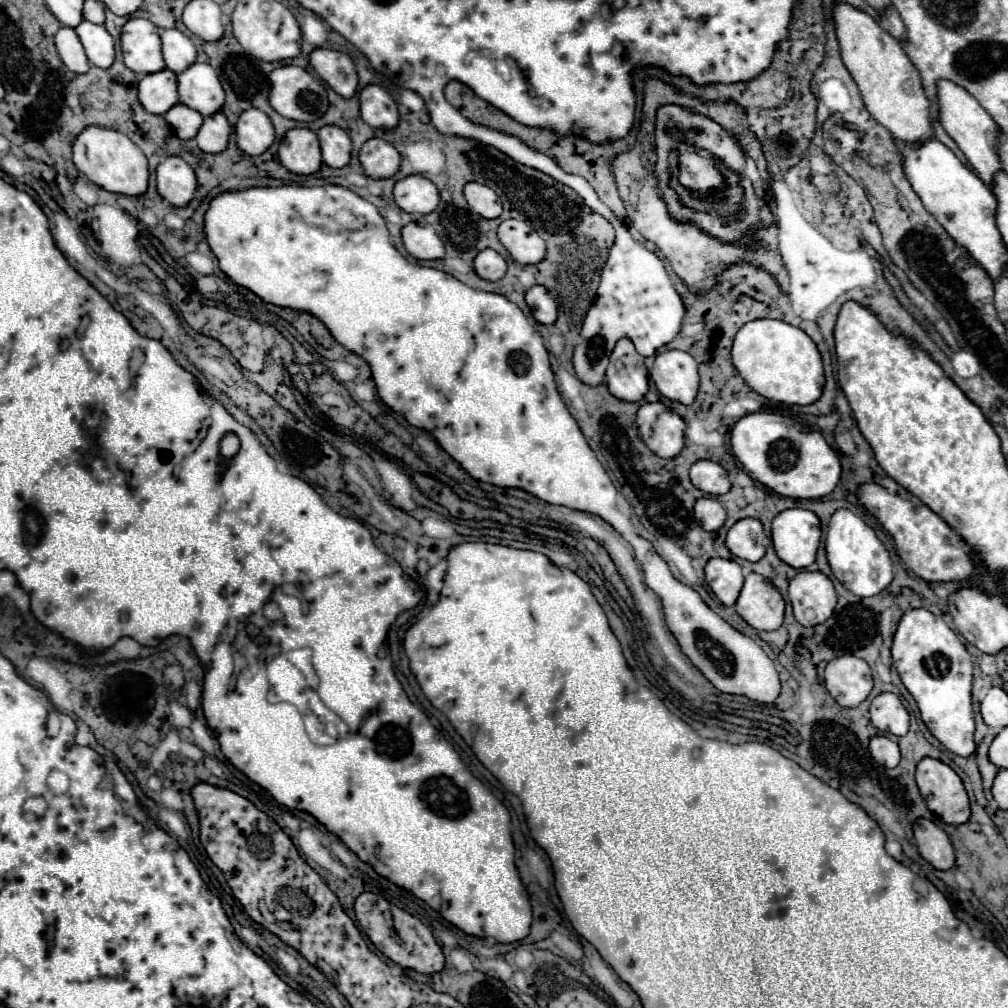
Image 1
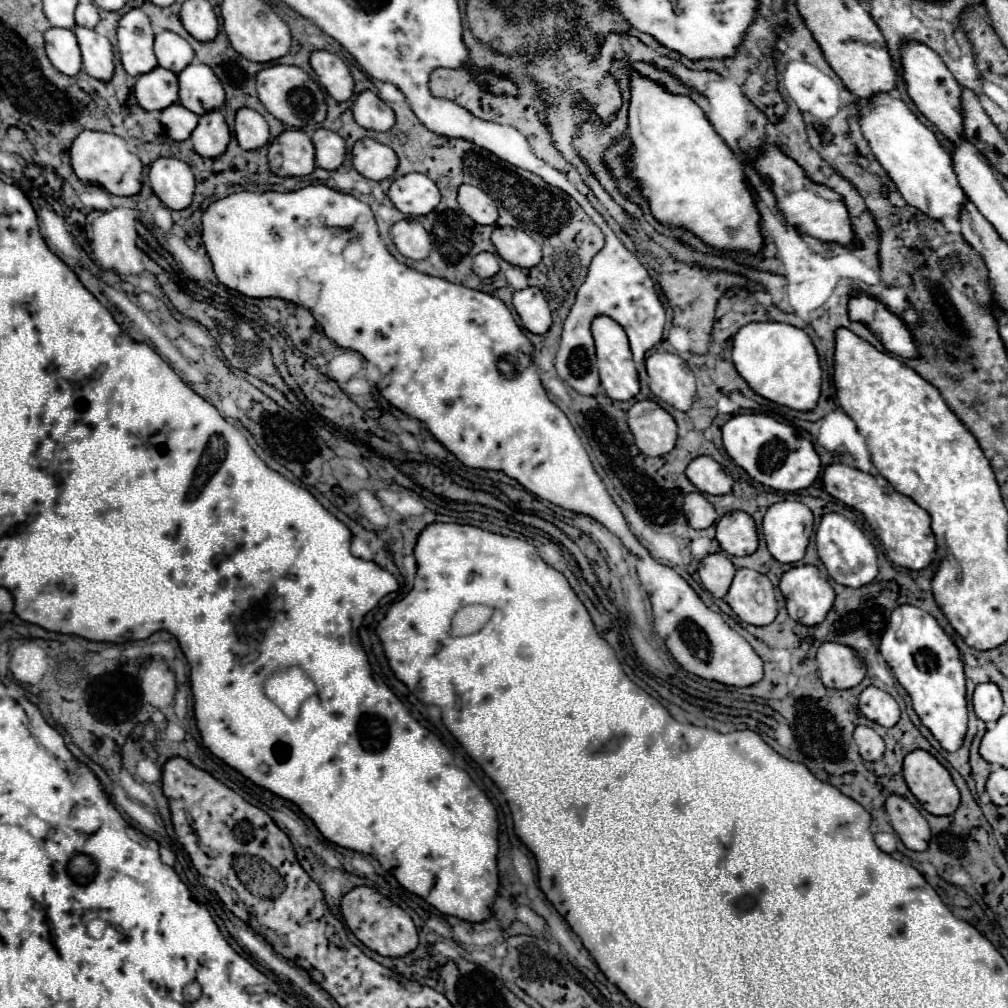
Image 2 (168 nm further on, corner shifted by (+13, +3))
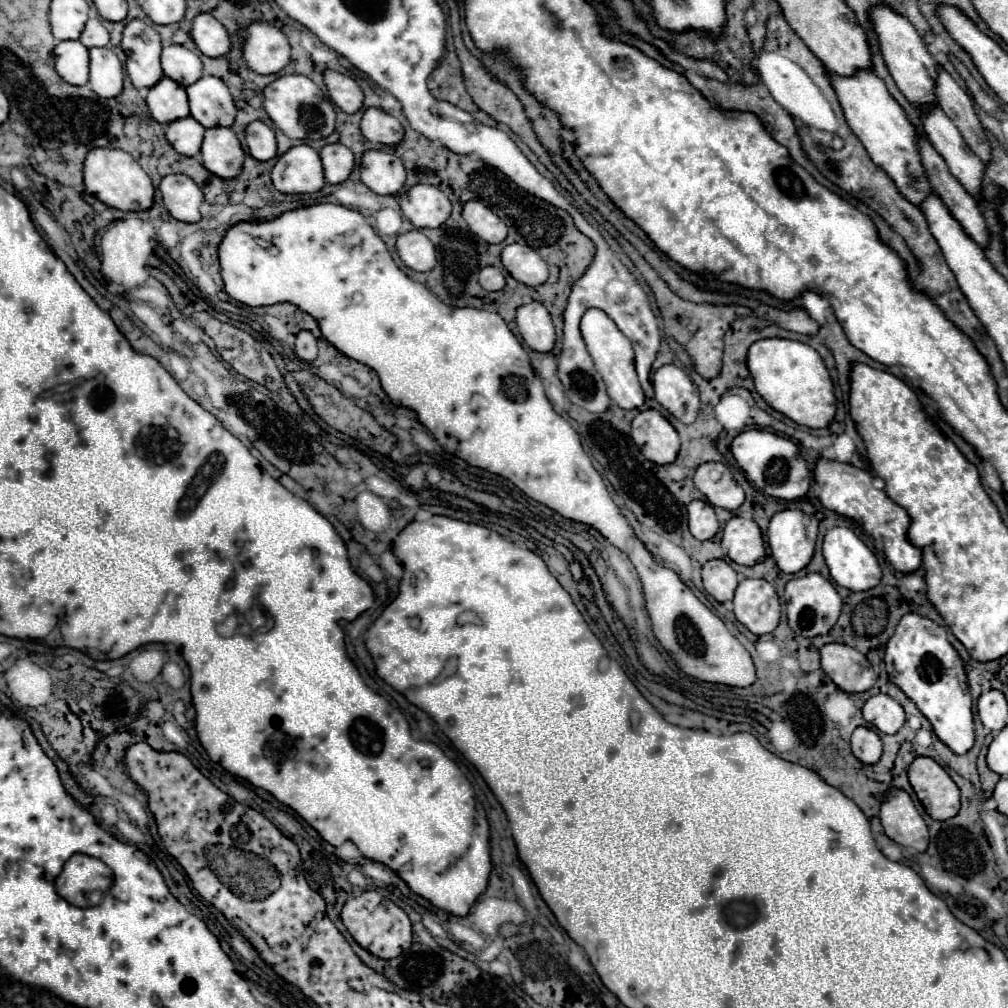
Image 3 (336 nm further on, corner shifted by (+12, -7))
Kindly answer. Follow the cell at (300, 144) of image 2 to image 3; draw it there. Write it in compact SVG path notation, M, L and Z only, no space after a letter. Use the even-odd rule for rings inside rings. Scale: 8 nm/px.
M307 144L289 148L273 166L271 178L283 194L317 192L325 186L319 154Z

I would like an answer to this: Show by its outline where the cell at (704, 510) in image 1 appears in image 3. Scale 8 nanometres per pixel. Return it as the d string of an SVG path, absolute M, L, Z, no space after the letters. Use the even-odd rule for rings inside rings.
M693 500L687 506L687 512L689 512L689 530L697 540L709 540L719 532L719 522L709 502Z

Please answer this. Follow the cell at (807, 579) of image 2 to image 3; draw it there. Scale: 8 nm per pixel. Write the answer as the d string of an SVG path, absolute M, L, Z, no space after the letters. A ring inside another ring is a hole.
M805 574L801 578L793 578L787 582L785 586L785 602L787 602L787 620L789 620L789 628L805 638L813 638L813 636L821 636L827 634L839 614L841 614L841 596L837 594L837 590L833 588L833 584L829 580L825 580L821 574Z

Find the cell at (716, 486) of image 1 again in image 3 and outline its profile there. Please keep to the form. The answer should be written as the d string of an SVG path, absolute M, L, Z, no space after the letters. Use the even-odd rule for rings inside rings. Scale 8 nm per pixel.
M721 462L701 464L693 476L695 488L707 496L713 506L735 510L743 504L743 488Z

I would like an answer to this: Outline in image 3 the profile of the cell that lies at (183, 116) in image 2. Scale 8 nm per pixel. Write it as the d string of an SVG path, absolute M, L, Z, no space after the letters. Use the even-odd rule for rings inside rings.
M191 116L173 120L167 126L167 140L183 156L199 154L203 134L205 134L205 128L201 124L197 124L197 120L193 120Z

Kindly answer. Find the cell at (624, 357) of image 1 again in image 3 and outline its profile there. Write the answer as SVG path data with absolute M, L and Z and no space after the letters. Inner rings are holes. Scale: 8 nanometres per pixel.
M591 308L585 312L583 320L581 320L581 334L585 338L587 350L595 362L595 370L601 374L605 386L607 386L607 394L609 398L625 410L631 408L639 408L645 402L641 384L637 380L637 372L635 372L635 364L633 364L633 346L629 342L629 338L615 326L615 322L601 310Z

